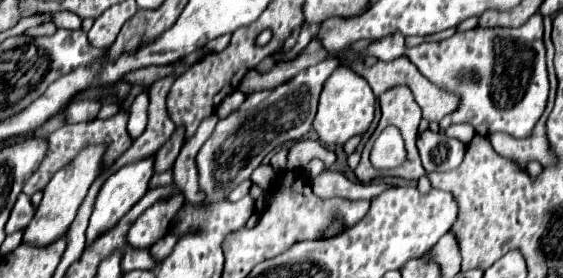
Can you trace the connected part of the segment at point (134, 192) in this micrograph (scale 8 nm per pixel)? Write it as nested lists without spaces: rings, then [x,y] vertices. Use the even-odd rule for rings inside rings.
[[[152,158],[134,162],[134,164],[126,164],[120,170],[116,170],[100,188],[96,202],[94,202],[94,210],[90,216],[90,224],[86,228],[86,246],[90,246],[96,238],[100,238],[100,234],[108,232],[112,226],[116,226],[116,222],[120,222],[120,218],[146,194],[148,190],[148,180],[152,178]]]

